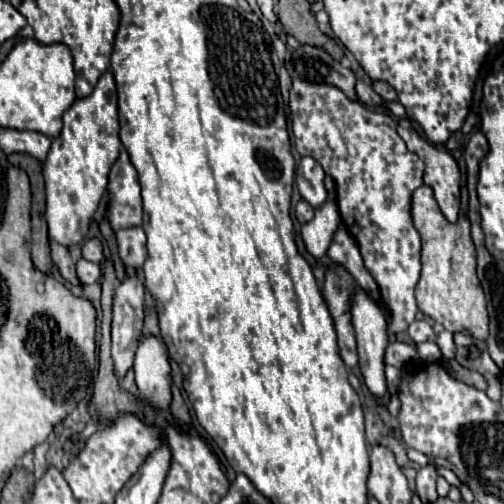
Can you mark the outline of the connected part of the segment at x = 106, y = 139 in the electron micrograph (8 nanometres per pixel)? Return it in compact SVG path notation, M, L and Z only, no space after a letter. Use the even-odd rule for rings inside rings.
M111 73L101 75L93 93L77 99L63 115L63 131L52 141L43 163L47 209L45 219L49 225L49 239L59 245L79 245L89 229L89 223L99 207L107 187L107 175L119 155L119 117L117 117L117 89Z

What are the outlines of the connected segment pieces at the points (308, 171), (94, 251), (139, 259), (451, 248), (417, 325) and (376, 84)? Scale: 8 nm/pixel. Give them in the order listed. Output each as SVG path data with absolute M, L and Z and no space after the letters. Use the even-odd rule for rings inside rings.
M303 157L297 167L295 181L297 181L301 199L305 199L313 209L323 205L327 199L323 179L325 179L325 173L323 173L321 165L317 165L317 161L313 161L313 157Z
M87 239L83 243L83 257L87 261L93 261L93 263L101 263L103 261L103 247L101 247L101 241L99 239Z
M129 227L117 231L117 243L119 243L119 255L125 263L131 263L135 259L135 269L145 263L147 249L145 249L145 231L143 227Z
M421 185L413 193L411 215L417 231L423 239L423 271L415 288L415 298L419 311L433 321L445 325L447 331L467 331L477 339L487 339L489 335L489 316L486 297L476 273L476 249L471 239L467 223L457 231L455 223L449 223L429 185ZM453 257L453 259L451 259ZM453 261L453 263L451 263Z
M425 319L413 321L407 331L409 331L409 335L411 335L411 339L415 343L423 343L423 341L433 341L435 339L435 331L433 331L431 323L427 323Z
M373 81L373 89L375 89L383 99L387 99L387 101L397 101L397 93L395 93L395 89L393 89L389 83L385 83L385 81Z

